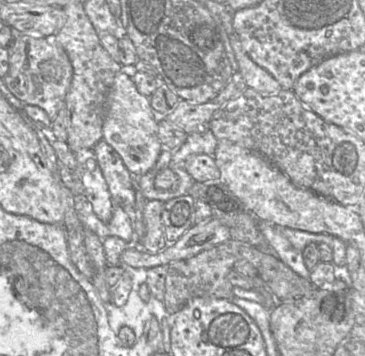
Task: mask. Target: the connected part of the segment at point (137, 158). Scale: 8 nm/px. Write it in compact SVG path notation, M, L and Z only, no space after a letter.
M119 72L106 97L106 114L102 126L104 140L122 158L126 168L134 176L152 170L159 158L163 145L157 137L158 115L150 105L149 97L141 94L132 78Z

